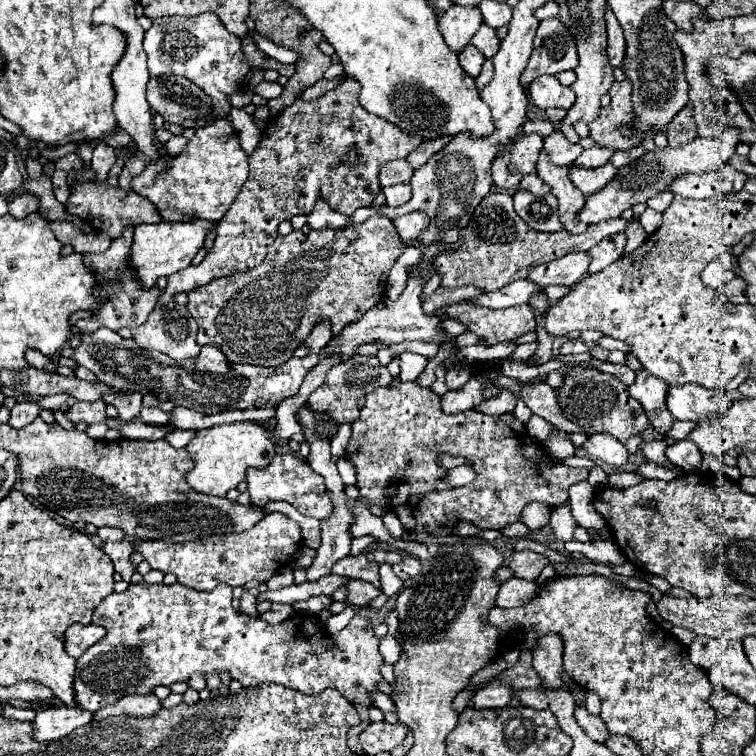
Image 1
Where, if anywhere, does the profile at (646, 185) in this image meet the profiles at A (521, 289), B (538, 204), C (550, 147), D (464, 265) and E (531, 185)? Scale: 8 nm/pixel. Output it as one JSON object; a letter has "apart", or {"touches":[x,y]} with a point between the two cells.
{"A":"apart","B":"apart","C":"apart","D":{"touches":[604,220]},"E":"apart"}

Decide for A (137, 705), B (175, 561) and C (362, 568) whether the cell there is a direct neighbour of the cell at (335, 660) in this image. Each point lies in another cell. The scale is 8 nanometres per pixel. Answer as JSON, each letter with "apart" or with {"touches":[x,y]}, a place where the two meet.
{"A":{"touches":[123,696]},"B":{"touches":[204,590]},"C":"apart"}

